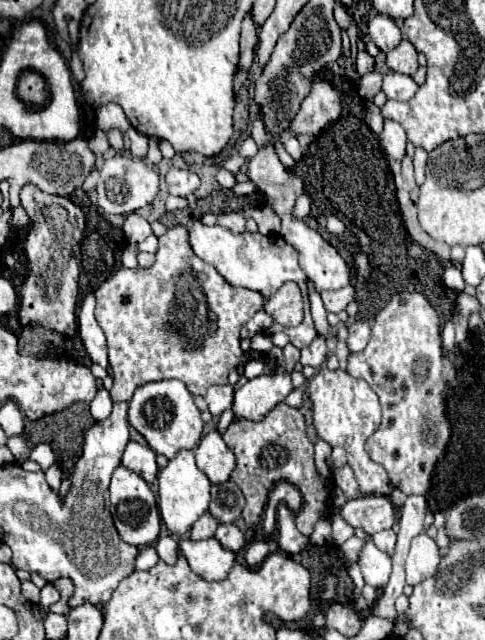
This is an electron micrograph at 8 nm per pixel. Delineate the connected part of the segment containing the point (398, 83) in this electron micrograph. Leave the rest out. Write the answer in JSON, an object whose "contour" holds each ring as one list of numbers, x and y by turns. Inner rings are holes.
{"contour":[[388,72,382,80,382,92,388,100,410,100,418,90,418,84,404,74]]}

